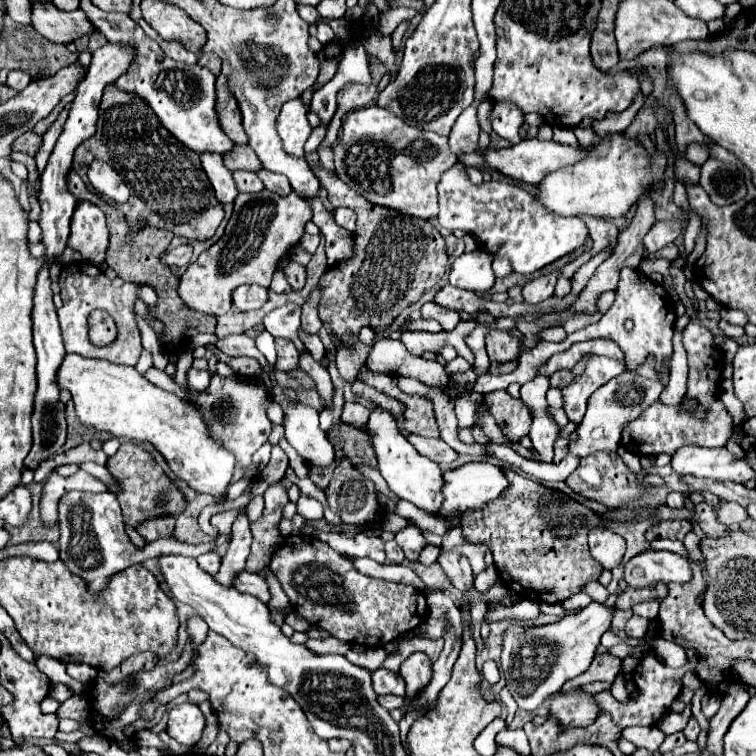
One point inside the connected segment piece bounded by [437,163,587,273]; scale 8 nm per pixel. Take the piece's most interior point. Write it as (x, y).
(504, 219)

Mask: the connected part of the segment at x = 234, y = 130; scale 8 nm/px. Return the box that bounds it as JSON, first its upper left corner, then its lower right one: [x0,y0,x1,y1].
[217,75,247,143]

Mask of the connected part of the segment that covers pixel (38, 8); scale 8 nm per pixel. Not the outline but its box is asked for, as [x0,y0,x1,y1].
[31,3,93,45]

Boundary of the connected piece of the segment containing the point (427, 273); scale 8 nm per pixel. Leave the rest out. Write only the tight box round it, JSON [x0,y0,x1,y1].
[305,153,449,343]

